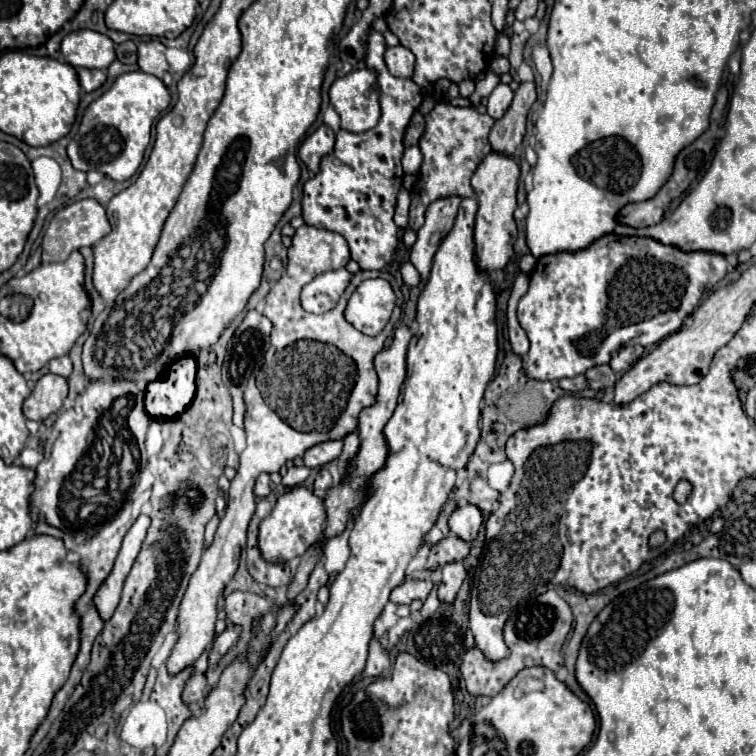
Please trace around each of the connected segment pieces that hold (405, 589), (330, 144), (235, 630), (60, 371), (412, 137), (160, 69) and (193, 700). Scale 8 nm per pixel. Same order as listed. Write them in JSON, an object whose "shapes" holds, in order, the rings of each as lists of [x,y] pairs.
{"shapes":[[[[416,570],[416,572],[406,576],[404,584],[394,588],[394,592],[390,594],[390,602],[394,602],[394,604],[410,604],[416,598],[426,600],[426,596],[430,594],[432,588],[434,588],[432,570]]],[[[320,126],[316,128],[298,148],[298,156],[300,160],[312,170],[312,172],[318,172],[318,166],[320,166],[320,158],[330,154],[334,150],[334,140],[336,140],[336,134],[332,128],[328,126]]],[[[228,624],[228,628],[214,640],[214,646],[210,652],[210,668],[214,668],[218,660],[228,652],[228,648],[232,648],[232,644],[238,640],[238,634],[240,634],[240,628]]],[[[60,356],[60,358],[50,360],[48,368],[50,368],[50,372],[54,372],[54,374],[58,374],[58,376],[68,378],[70,372],[72,372],[72,360],[70,360],[68,356]]],[[[416,112],[406,128],[406,134],[404,134],[404,146],[416,146],[420,136],[424,132],[424,118],[420,112]]],[[[148,40],[138,44],[138,66],[146,74],[154,74],[156,78],[162,78],[162,74],[168,70],[168,62],[164,58],[164,44],[158,40]]],[[[192,670],[190,676],[188,676],[188,682],[186,682],[184,690],[182,690],[182,700],[186,704],[198,704],[198,702],[202,702],[206,698],[206,694],[208,694],[206,674],[200,674],[200,672]]]]}

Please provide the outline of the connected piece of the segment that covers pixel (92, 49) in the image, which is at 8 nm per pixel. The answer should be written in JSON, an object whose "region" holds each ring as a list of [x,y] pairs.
{"region":[[[76,30],[70,32],[60,46],[62,56],[74,68],[98,68],[106,70],[114,60],[114,42],[94,30]]]}

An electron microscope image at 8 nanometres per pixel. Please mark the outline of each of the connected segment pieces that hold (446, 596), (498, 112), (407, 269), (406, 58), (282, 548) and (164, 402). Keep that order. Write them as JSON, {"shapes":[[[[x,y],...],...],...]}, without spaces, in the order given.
{"shapes":[[[[450,562],[442,568],[442,584],[438,588],[438,598],[442,602],[452,602],[466,578],[466,568],[462,562]]],[[[498,84],[492,90],[492,94],[488,96],[488,114],[494,120],[500,120],[506,114],[506,110],[510,108],[510,104],[512,104],[512,96],[514,96],[514,92],[510,90],[510,86]]],[[[405,262],[402,264],[400,268],[400,274],[404,284],[406,284],[408,288],[412,288],[412,286],[418,286],[418,282],[420,282],[420,274],[416,272],[416,268],[414,268],[410,262]]],[[[404,46],[388,48],[384,54],[384,60],[390,74],[396,78],[410,78],[414,72],[414,54]]],[[[296,486],[282,494],[268,518],[260,524],[260,536],[258,536],[258,548],[264,556],[264,560],[274,564],[290,562],[292,558],[304,556],[308,548],[312,548],[320,538],[326,522],[326,508],[318,496],[314,496],[312,490],[306,486]]],[[[192,356],[172,364],[154,384],[146,388],[144,408],[156,420],[172,420],[180,416],[194,398],[196,362]]]]}

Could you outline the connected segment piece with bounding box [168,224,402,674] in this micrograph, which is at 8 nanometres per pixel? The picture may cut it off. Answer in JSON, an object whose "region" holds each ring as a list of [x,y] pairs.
{"region":[[[304,224],[292,236],[286,272],[266,296],[264,316],[270,318],[274,328],[270,336],[270,350],[264,356],[264,366],[254,378],[254,388],[248,388],[244,394],[244,430],[248,446],[240,454],[238,474],[232,480],[228,506],[220,518],[214,542],[202,554],[202,562],[190,578],[188,590],[182,598],[178,614],[180,638],[168,658],[170,674],[180,672],[188,664],[194,664],[204,648],[214,640],[218,596],[234,576],[240,552],[246,546],[246,528],[256,508],[254,482],[258,474],[278,472],[286,460],[302,456],[314,444],[326,440],[342,440],[348,432],[356,430],[360,410],[376,404],[378,376],[372,358],[378,350],[382,350],[384,344],[378,338],[364,336],[352,324],[348,324],[344,320],[344,308],[346,300],[362,280],[378,276],[392,284],[402,306],[402,292],[396,278],[386,270],[356,272],[338,304],[326,314],[310,314],[300,306],[300,290],[316,276],[328,270],[344,268],[346,260],[346,240],[340,234]]]}

